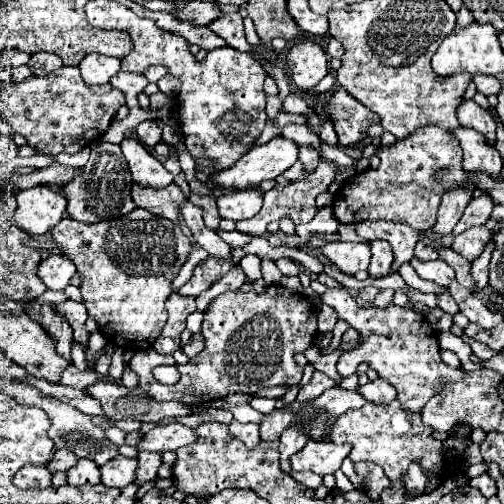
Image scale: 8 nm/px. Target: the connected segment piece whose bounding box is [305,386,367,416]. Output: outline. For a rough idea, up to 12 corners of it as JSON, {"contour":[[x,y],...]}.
{"contour":[[335,386],[305,404],[325,408],[331,416],[367,404],[359,392]]}

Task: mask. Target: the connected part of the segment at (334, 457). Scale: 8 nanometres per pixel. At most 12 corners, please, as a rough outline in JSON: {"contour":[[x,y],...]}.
{"contour":[[313,442],[291,456],[293,470],[333,474],[351,444]]}

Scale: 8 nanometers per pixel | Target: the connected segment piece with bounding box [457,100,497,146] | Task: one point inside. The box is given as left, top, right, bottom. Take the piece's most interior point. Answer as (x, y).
(470, 115)

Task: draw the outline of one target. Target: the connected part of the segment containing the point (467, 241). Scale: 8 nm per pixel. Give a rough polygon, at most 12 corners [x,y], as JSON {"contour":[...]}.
{"contour":[[475,226],[455,236],[453,250],[467,260],[475,260],[491,230]]}

